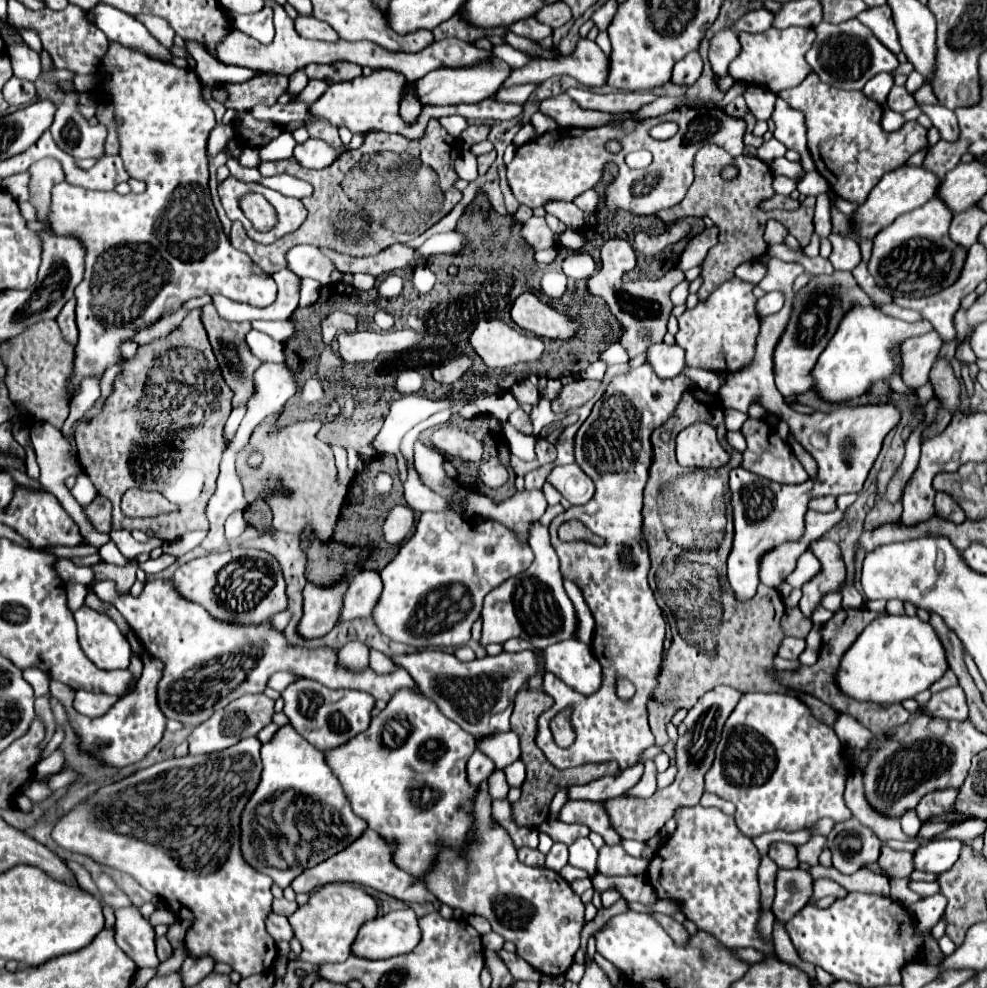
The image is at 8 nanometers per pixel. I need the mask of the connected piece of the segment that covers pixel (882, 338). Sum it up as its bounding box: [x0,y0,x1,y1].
[812,307,932,401]

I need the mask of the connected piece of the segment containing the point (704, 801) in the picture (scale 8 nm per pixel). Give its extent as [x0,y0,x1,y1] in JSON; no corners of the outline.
[700,793,736,815]

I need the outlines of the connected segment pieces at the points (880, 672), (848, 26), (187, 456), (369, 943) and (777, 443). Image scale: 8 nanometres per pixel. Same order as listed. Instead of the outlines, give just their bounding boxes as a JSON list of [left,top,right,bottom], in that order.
[[836,617,948,703],[806,19,898,89],[76,309,232,541],[352,909,418,959],[740,417,808,483]]

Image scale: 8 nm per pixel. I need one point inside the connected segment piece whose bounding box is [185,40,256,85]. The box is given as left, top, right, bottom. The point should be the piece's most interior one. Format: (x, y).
(209, 71)

